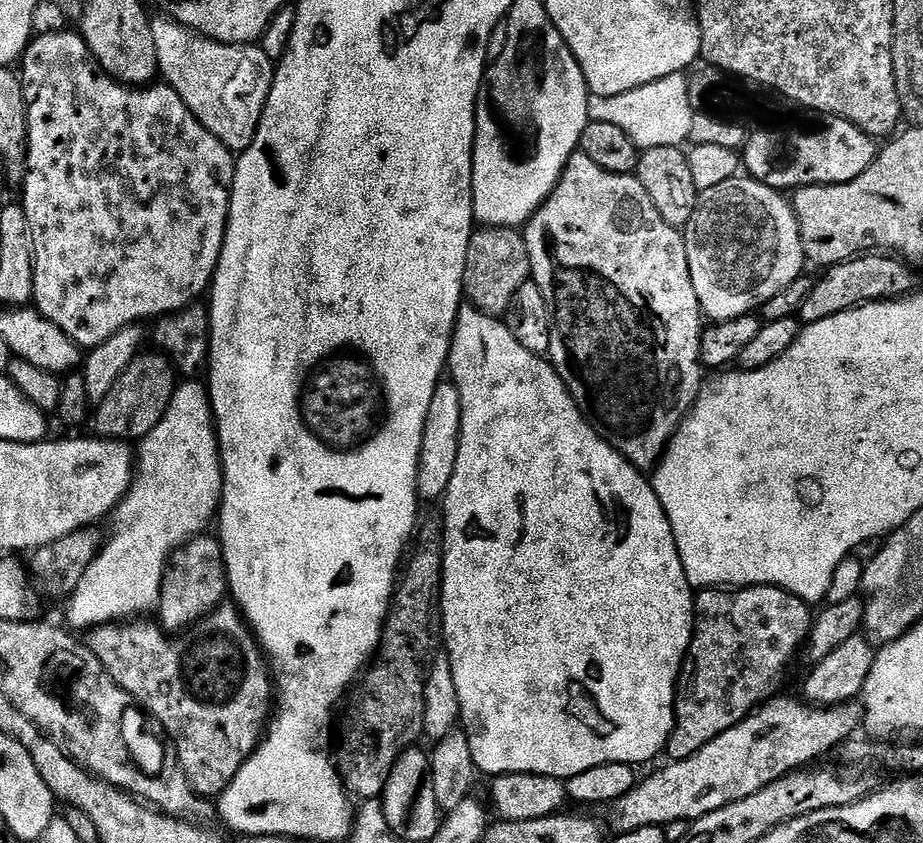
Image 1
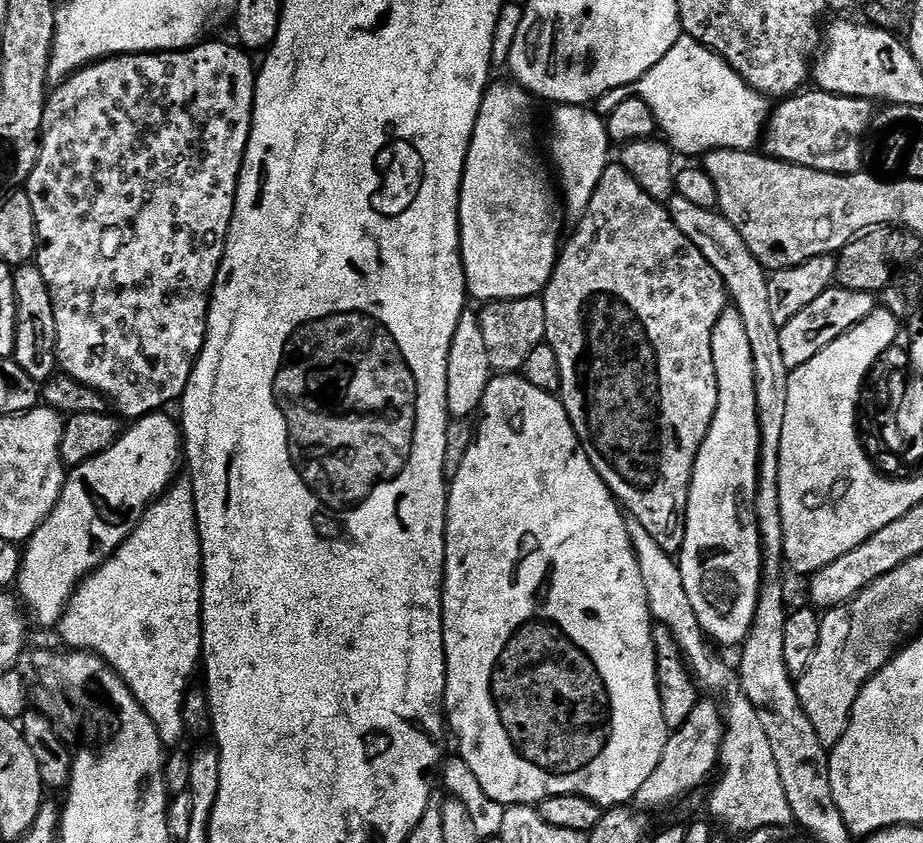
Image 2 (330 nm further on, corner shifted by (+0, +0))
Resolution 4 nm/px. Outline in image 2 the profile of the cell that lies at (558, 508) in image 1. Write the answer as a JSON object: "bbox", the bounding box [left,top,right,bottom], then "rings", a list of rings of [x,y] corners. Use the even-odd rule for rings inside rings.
{"bbox":[443,374,670,810],"rings":[[[496,374],[491,382],[486,386],[486,394],[480,403],[478,413],[479,420],[474,428],[472,445],[470,450],[466,450],[466,458],[458,466],[458,474],[451,477],[448,490],[448,517],[446,518],[446,530],[444,531],[444,541],[446,542],[446,558],[444,559],[444,657],[446,658],[446,690],[444,691],[443,711],[446,713],[446,724],[456,735],[456,740],[460,743],[458,755],[467,762],[470,770],[474,770],[474,778],[482,782],[482,790],[490,794],[498,803],[511,806],[513,804],[527,804],[529,806],[539,806],[546,798],[554,798],[562,794],[574,794],[582,798],[590,798],[590,802],[597,804],[601,810],[628,806],[635,801],[638,790],[642,790],[642,782],[654,774],[658,767],[658,762],[662,758],[662,750],[666,750],[666,742],[670,735],[670,729],[662,718],[662,698],[658,694],[658,682],[656,681],[656,651],[654,650],[654,638],[652,630],[654,621],[652,611],[648,605],[648,595],[646,586],[642,582],[642,570],[638,570],[638,558],[634,554],[634,546],[630,542],[628,533],[628,523],[625,513],[622,511],[617,499],[606,486],[606,482],[594,470],[590,458],[586,458],[586,450],[566,414],[564,404],[559,395],[538,390],[538,386],[530,386],[530,382],[525,380],[520,374]]]}

